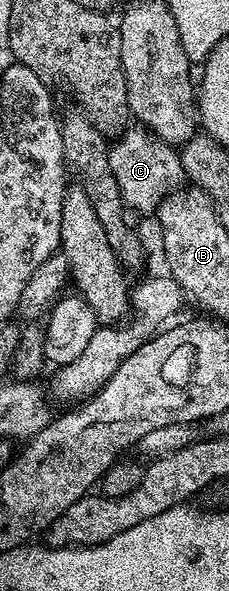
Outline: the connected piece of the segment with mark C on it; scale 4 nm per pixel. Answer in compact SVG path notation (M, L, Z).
M124 128L118 134L120 137L110 142L109 167L113 167L113 175L117 175L117 187L121 187L124 206L128 210L136 209L139 213L154 214L159 203L175 188L184 184L183 164L178 152L164 141L158 140L150 129L134 128Z

